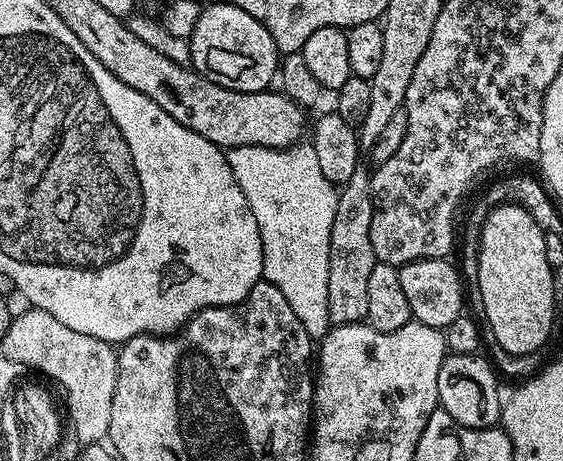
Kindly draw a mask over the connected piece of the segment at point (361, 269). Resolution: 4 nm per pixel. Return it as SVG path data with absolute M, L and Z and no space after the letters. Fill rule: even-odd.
M361 161L339 190L338 206L330 229L330 276L327 284L327 302L333 326L361 324L369 313L367 284L372 270L378 264L370 240L373 218L371 174L369 166Z

